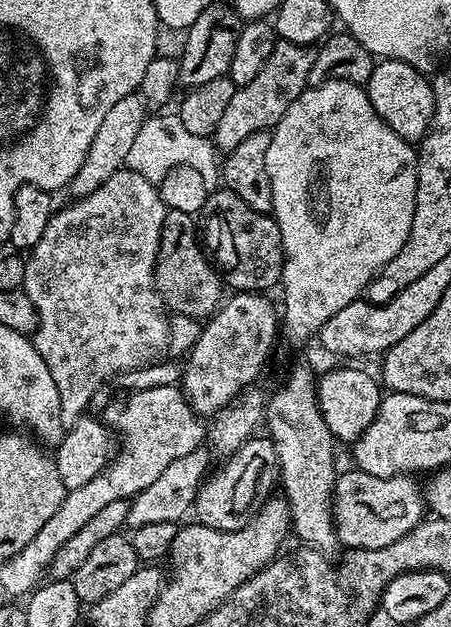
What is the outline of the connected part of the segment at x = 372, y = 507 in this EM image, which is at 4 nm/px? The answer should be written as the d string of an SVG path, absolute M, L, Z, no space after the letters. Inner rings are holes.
M350 467L347 473L346 470L339 472L334 485L334 526L339 542L347 550L383 549L408 535L408 531L421 523L428 509L423 486L414 481L417 480L410 475L368 475L357 467Z

